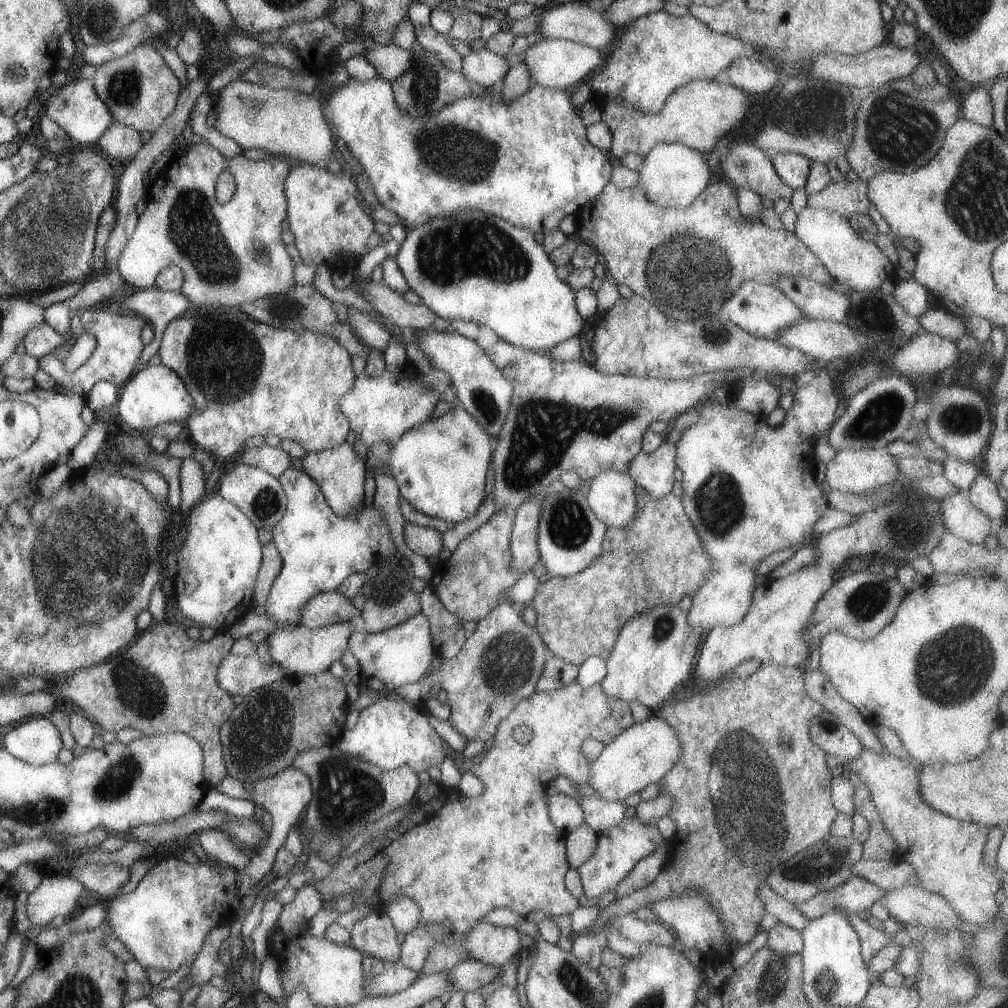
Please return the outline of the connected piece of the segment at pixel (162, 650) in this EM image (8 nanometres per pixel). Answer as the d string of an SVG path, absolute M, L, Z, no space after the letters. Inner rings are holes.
M162 621L160 623L155 623L149 630L139 634L138 638L133 642L132 645L127 647L121 653L116 656L106 660L98 665L90 666L90 668L80 669L74 674L66 675L65 677L59 677L57 679L52 679L49 689L55 692L62 700L70 698L75 705L77 705L82 711L82 714L86 716L94 724L100 724L100 726L107 733L116 733L122 730L122 728L129 727L132 729L140 730L143 735L162 735L162 734L172 734L172 733L182 733L186 736L192 737L194 740L200 744L203 754L204 754L204 764L203 764L203 776L205 781L209 784L210 788L216 786L223 780L227 774L226 764L224 763L224 754L222 751L221 739L219 736L219 730L221 727L230 719L230 714L232 714L232 708L234 708L234 700L228 692L225 692L220 688L218 684L218 666L222 664L222 660L229 656L231 653L231 647L234 645L234 638L229 634L228 629L223 631L218 631L214 638L208 642L202 642L202 640L191 640L187 636L188 627L179 624L171 624L170 622Z

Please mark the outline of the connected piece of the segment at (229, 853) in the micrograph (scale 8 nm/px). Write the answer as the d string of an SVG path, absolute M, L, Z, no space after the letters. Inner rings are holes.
M214 828L200 830L198 833L198 843L202 845L206 856L214 862L226 864L232 869L244 870L246 864L251 860L250 852L240 850L232 844L232 840Z

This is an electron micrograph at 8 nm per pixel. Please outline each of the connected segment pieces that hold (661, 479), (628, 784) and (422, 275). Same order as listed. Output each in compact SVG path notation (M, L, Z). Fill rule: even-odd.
M665 440L650 454L638 452L628 466L627 474L638 488L648 492L650 497L660 500L670 494L676 482L676 454L676 445Z
M655 714L654 718L635 723L624 730L613 742L605 746L596 760L589 762L588 788L592 788L592 792L594 792L592 797L602 798L606 802L626 801L629 796L642 792L650 784L658 783L666 772L670 772L674 768L674 764L680 760L680 756L682 756L682 746L680 746L678 734L674 732L674 728L670 724L666 724Z
M466 210L466 212L458 212L450 218L434 218L434 220L428 220L424 224L420 224L420 227L413 228L409 231L406 240L402 242L400 250L396 256L394 256L402 275L406 282L408 282L409 288L416 292L418 296L422 299L422 303L434 314L440 316L441 318L460 318L463 320L473 321L477 324L484 324L488 328L492 328L493 332L505 342L518 346L522 349L528 351L538 351L540 353L549 352L574 338L574 336L579 336L583 330L583 325L585 324L584 318L580 316L578 308L576 308L576 293L572 290L572 286L568 282L563 282L558 278L556 274L556 267L549 258L549 254L544 252L543 246L538 244L534 240L534 234L526 228L518 228L508 224L506 220L500 220L498 216L484 216L484 212L478 212L478 210Z

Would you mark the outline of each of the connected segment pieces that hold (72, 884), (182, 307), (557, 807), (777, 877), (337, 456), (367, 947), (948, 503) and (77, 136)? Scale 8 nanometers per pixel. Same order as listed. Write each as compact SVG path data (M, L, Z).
M45 873L43 882L28 896L27 915L34 934L49 926L51 921L62 915L72 916L79 909L79 898L84 892L80 880L63 874Z
M155 285L146 289L132 289L122 298L114 298L111 302L132 310L135 314L150 321L155 336L152 342L144 346L140 352L135 369L142 369L148 365L150 358L159 352L162 335L166 326L180 314L184 314L193 306L188 298L178 292L164 291Z
M557 793L547 797L549 818L561 833L568 834L584 823L582 810L576 799Z
M832 835L828 840L820 840L816 846L806 848L806 850L802 850L795 856L782 862L782 864L778 864L778 866L770 872L770 876L766 878L766 881L776 894L782 896L783 900L790 902L792 905L798 905L811 900L814 896L822 892L833 890L846 883L852 878L852 872L850 872L852 864L856 864L856 862L860 860L861 855L862 844L860 844L858 840L853 837L838 837Z
M346 441L340 446L320 452L308 453L302 459L302 472L308 474L327 500L328 507L336 516L348 516L356 512L365 500L364 484L366 484L365 459L358 455L352 441Z
M375 910L356 922L349 932L352 936L351 946L363 954L376 956L386 964L397 962L400 958L397 932L385 912Z
M957 491L940 500L942 524L947 532L974 544L983 544L992 534L993 521L972 506L967 494Z
M79 79L68 86L57 89L50 98L44 102L45 116L54 120L60 128L66 130L73 145L76 147L97 147L97 142L102 138L102 134L114 124L114 116L108 110L108 106L96 95L96 90L91 79Z

